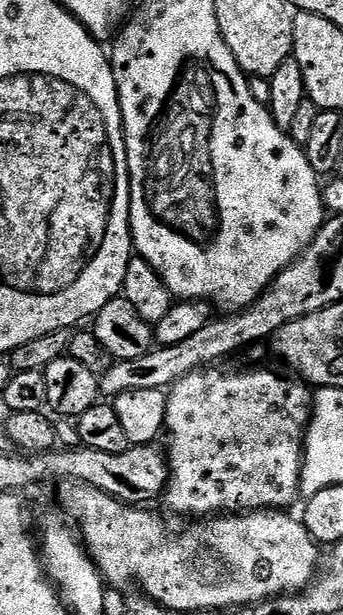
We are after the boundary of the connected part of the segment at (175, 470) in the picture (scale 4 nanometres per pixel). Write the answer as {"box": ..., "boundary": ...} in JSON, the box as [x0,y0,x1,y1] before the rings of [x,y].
{"box":[161,366,313,517],"boundary":[[[218,366],[190,371],[171,384],[167,397],[167,425],[165,428],[167,447],[165,454],[169,464],[169,478],[161,500],[175,515],[195,515],[191,517],[219,517],[224,513],[246,513],[264,509],[291,509],[299,499],[299,479],[304,478],[303,460],[305,458],[305,440],[307,429],[311,425],[313,414],[313,391],[306,382],[298,378],[286,379],[267,367],[251,367],[248,371],[218,371]]]}

